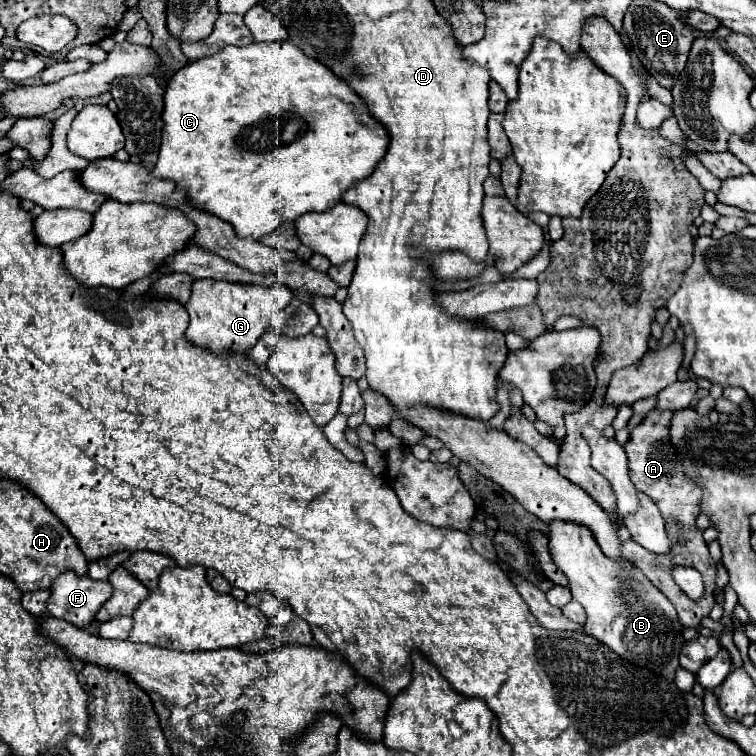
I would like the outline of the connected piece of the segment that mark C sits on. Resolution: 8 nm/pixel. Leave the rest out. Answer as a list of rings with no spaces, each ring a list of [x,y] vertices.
[[[276,41],[276,43],[250,43],[246,47],[234,47],[228,45],[220,53],[212,57],[204,57],[194,61],[192,65],[182,67],[176,75],[172,75],[172,83],[164,87],[164,111],[162,111],[164,127],[162,127],[162,147],[158,151],[158,161],[154,165],[154,175],[158,179],[172,179],[176,183],[176,189],[184,189],[188,195],[188,201],[194,203],[194,207],[200,207],[200,211],[208,211],[210,215],[220,217],[222,221],[230,223],[236,229],[236,235],[240,237],[252,237],[262,239],[264,235],[270,235],[276,231],[276,227],[284,221],[296,221],[300,215],[310,211],[328,211],[332,209],[344,191],[354,187],[354,183],[366,179],[376,163],[384,157],[388,147],[388,135],[384,127],[370,117],[364,101],[358,95],[352,95],[352,89],[346,87],[330,69],[326,69],[322,63],[306,57],[296,45],[290,41]]]

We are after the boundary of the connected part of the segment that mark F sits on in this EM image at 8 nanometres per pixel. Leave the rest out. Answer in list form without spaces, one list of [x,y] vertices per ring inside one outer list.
[[[66,571],[58,575],[50,591],[50,615],[76,627],[86,627],[90,621],[94,621],[102,603],[112,595],[112,585],[108,581],[92,581],[88,575],[78,577],[76,573]]]

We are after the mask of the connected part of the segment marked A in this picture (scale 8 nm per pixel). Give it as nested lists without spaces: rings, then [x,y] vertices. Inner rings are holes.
[[[652,411],[644,417],[644,421],[630,433],[630,441],[626,443],[626,455],[628,455],[628,463],[630,463],[630,479],[636,485],[638,491],[646,493],[660,509],[664,521],[666,521],[666,531],[668,537],[672,539],[672,549],[668,555],[654,555],[648,553],[646,549],[638,547],[634,549],[636,557],[628,557],[632,559],[640,571],[672,601],[672,605],[676,607],[680,619],[690,625],[690,627],[698,627],[700,619],[710,615],[710,609],[714,605],[714,589],[716,589],[716,561],[710,557],[706,541],[702,539],[702,531],[696,529],[696,517],[698,517],[698,503],[702,499],[702,489],[684,477],[684,469],[678,463],[670,439],[668,439],[668,427],[670,427],[670,411]],[[676,565],[684,565],[684,567],[694,567],[696,571],[700,571],[702,579],[704,579],[704,597],[694,603],[690,601],[684,591],[676,585],[676,581],[672,579],[672,569]]]

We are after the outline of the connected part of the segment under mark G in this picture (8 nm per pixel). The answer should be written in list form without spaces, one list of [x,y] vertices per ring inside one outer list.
[[[196,279],[192,283],[192,295],[186,303],[190,323],[186,337],[204,349],[218,355],[228,353],[248,353],[264,331],[276,331],[276,324],[270,322],[278,311],[282,311],[294,297],[284,283],[274,283],[270,287],[252,283],[230,283],[218,279]]]

